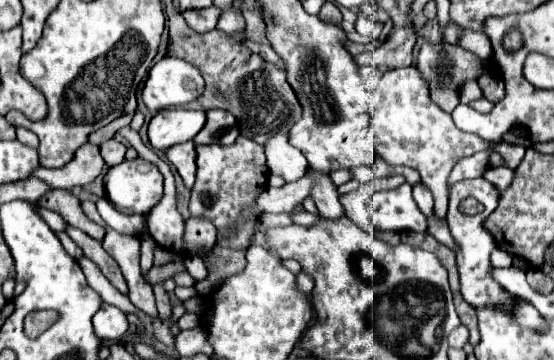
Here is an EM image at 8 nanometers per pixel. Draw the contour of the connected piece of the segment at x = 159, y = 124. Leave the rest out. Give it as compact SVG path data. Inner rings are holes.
M162 110L148 124L150 144L158 150L166 150L174 144L192 140L206 122L206 112L202 110Z

